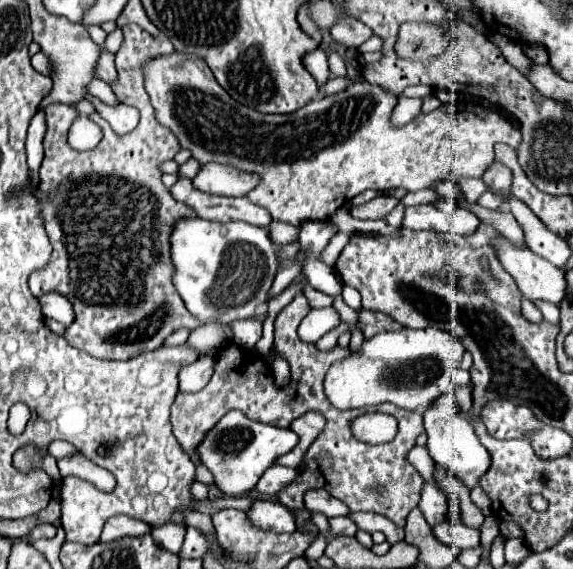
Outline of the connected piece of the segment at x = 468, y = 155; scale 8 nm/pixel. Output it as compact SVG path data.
M173 52L151 58L143 64L143 78L155 116L163 122L163 126L173 130L181 148L191 150L193 158L199 162L231 164L241 170L261 174L261 184L251 190L247 198L267 208L273 220L279 222L301 224L307 218L327 220L339 206L365 190L387 192L393 188L405 188L407 192L415 192L431 190L441 180L457 180L465 176L479 178L495 160L495 142L509 144L513 150L521 144L521 132L505 116L483 106L467 110L463 104L459 108L443 104L441 108L429 114L419 114L409 124L397 128L391 122L391 112L397 104L395 96L379 90L379 86L367 84L365 80L351 84L339 94L315 98L291 114L261 114L235 102L215 82L215 76L201 56Z

